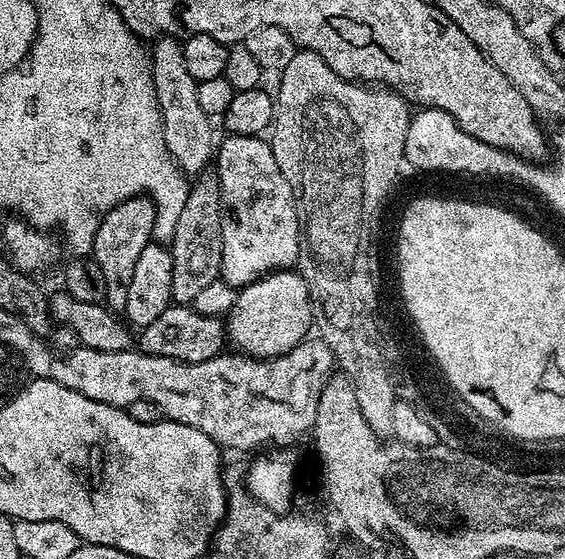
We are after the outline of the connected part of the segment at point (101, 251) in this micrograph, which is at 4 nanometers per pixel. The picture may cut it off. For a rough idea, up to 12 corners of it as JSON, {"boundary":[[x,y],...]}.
{"boundary":[[134,196],[97,226],[90,255],[106,307],[122,310],[155,203]]}

